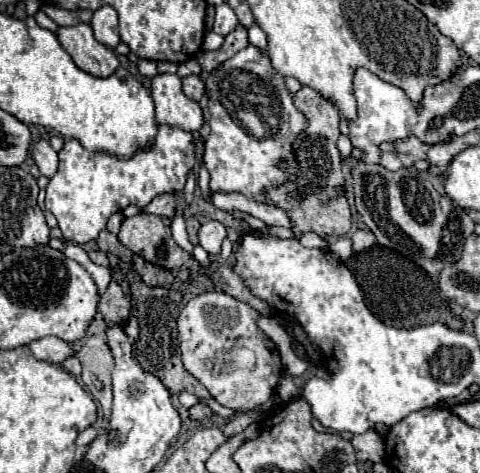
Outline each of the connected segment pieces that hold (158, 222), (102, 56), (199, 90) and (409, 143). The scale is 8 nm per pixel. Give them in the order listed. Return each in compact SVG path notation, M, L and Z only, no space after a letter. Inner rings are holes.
M137 213L135 217L127 217L123 223L121 223L121 229L119 229L119 241L131 249L133 253L141 255L145 261L153 263L153 265L159 265L159 267L165 267L165 269L189 269L189 271L197 271L201 265L189 255L185 253L171 237L171 219L169 217L159 217L159 215L151 215L151 213Z
M77 23L73 27L59 27L57 39L61 47L71 55L75 65L89 75L109 77L117 71L117 55L93 37L93 29L87 23Z
M187 75L183 77L183 93L193 99L193 101L199 101L205 93L205 83L199 75Z
M411 135L411 137L407 137L407 139L397 139L397 141L393 141L393 145L395 145L397 157L401 159L401 163L403 163L405 167L413 167L413 163L415 163L417 159L427 159L427 151L431 149L429 143L423 143L423 141L421 141L419 137L415 137L415 135Z

